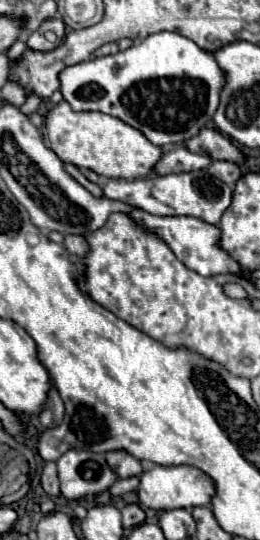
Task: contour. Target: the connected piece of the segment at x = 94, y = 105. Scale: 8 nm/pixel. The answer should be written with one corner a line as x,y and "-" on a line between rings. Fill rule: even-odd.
157,32
123,52
69,66
59,74
59,80
61,94
73,110
99,110
109,116
115,116
143,132
147,140
159,148
167,144
183,144
185,140
197,136
197,132
211,122
213,112
219,104
219,90
225,82
223,72
219,70
213,54
201,50
195,42
177,32

